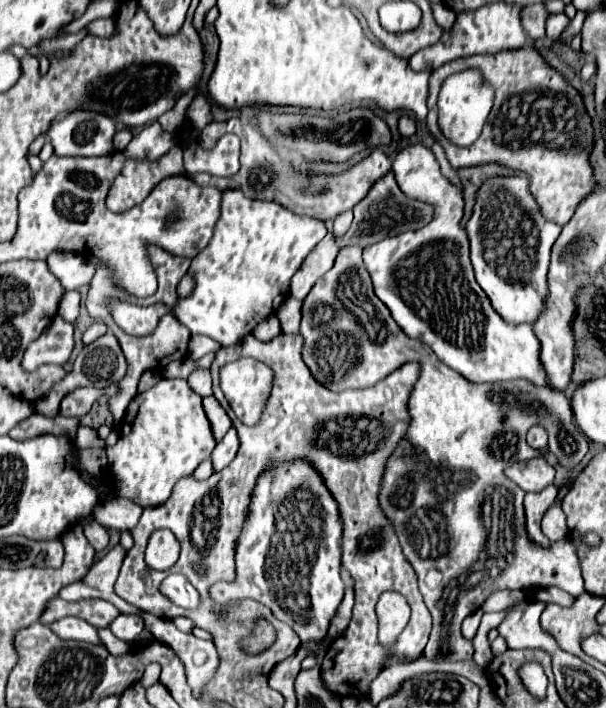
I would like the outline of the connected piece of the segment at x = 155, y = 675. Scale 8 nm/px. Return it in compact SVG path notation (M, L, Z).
M151 663L149 664L145 672L142 676L141 683L144 687L149 688L152 686L156 681L159 680L159 675L161 672L161 666L158 663Z

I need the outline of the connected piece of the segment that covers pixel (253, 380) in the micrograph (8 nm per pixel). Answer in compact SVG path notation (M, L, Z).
M238 359L220 371L220 387L244 425L256 425L272 388L273 372L262 361Z

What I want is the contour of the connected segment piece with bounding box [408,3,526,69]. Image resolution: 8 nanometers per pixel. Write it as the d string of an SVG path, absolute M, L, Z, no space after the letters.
M494 3L494 5L486 5L478 11L460 13L456 17L452 31L444 33L444 37L438 43L414 53L408 59L408 67L410 69L420 69L420 67L438 69L440 65L460 59L460 57L470 57L470 55L478 55L478 53L498 53L504 49L522 47L522 45L526 45L526 33L524 33L522 21L520 21L520 11L522 11L522 5L512 7L510 3Z

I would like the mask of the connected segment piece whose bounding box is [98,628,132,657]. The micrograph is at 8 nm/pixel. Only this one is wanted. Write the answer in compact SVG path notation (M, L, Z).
M109 628L98 629L98 636L109 653L115 657L128 654L132 648L131 643L126 643L116 638Z

